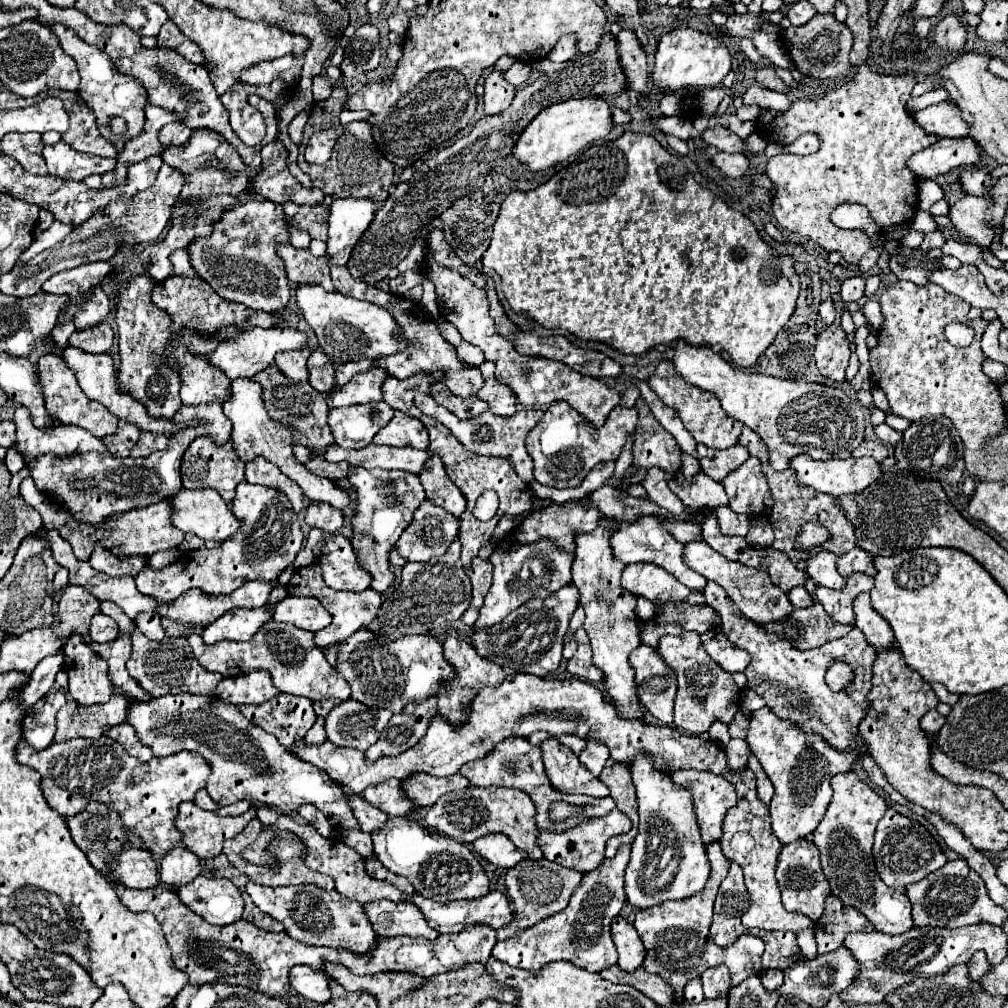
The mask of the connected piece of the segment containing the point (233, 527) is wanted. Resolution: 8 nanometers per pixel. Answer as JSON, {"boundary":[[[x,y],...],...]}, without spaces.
{"boundary":[[[211,488],[207,490],[181,490],[175,498],[173,498],[173,526],[177,526],[183,532],[191,532],[201,540],[217,540],[223,542],[227,538],[231,538],[233,534],[237,534],[239,530],[239,520],[233,516],[231,506]]]}

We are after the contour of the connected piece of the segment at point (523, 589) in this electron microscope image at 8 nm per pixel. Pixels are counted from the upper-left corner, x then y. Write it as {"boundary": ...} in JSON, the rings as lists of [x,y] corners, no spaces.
{"boundary":[[[505,538],[493,550],[489,562],[493,564],[493,584],[485,596],[479,618],[473,624],[473,630],[485,630],[493,624],[499,624],[507,614],[517,610],[521,604],[531,598],[547,598],[565,584],[571,582],[571,564],[573,556],[565,556],[565,552],[553,552],[553,548],[541,544],[517,544],[513,538]]]}

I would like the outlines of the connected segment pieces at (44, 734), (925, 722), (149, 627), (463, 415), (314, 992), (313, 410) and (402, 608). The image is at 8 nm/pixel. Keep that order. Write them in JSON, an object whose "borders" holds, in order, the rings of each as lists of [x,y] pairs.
{"borders":[[[[63,690],[49,692],[25,716],[23,738],[31,744],[31,748],[43,750],[43,748],[53,744],[55,714],[63,704],[65,704],[65,692]]],[[[931,710],[921,718],[921,728],[925,728],[925,732],[929,734],[937,734],[943,724],[945,724],[945,718],[937,710]]],[[[153,614],[137,616],[135,624],[137,624],[137,630],[141,630],[149,640],[161,640],[165,636],[159,616],[153,616]]],[[[431,390],[431,396],[437,404],[445,406],[449,412],[453,412],[459,420],[469,420],[475,418],[479,414],[483,414],[489,406],[477,398],[477,396],[469,396],[469,398],[457,398],[453,396],[449,390]]],[[[293,966],[289,978],[291,978],[291,988],[305,1000],[323,1004],[331,996],[325,972],[317,972],[309,966]]],[[[267,368],[265,372],[257,374],[253,380],[261,382],[261,386],[265,388],[265,406],[269,416],[273,416],[273,420],[279,422],[287,422],[297,430],[297,442],[311,448],[315,452],[315,458],[305,462],[305,466],[323,478],[333,478],[339,480],[343,478],[343,472],[349,472],[349,464],[345,462],[337,462],[331,464],[325,460],[325,450],[335,442],[329,426],[327,426],[327,402],[325,396],[321,392],[317,392],[309,382],[307,384],[285,384],[285,380],[281,380],[281,372],[277,372],[277,368]]],[[[455,538],[453,544],[447,548],[447,552],[441,558],[433,558],[429,562],[407,562],[403,566],[403,580],[401,586],[393,592],[391,600],[393,602],[383,602],[377,618],[373,620],[373,624],[369,624],[369,630],[373,632],[381,632],[385,638],[401,638],[405,634],[429,634],[429,630],[443,630],[449,624],[457,622],[461,618],[461,614],[467,610],[469,600],[471,600],[471,582],[469,576],[465,574],[463,566],[461,566],[461,542]]]]}

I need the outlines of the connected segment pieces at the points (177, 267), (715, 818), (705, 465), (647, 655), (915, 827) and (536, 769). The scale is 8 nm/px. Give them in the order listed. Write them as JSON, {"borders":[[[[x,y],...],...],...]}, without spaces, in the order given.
{"borders":[[[[175,250],[175,252],[171,252],[169,260],[171,260],[171,266],[173,266],[173,276],[183,276],[183,278],[197,278],[199,276],[197,270],[193,268],[193,264],[191,264],[189,252]]],[[[681,770],[671,778],[675,786],[687,788],[693,794],[693,812],[697,816],[701,840],[705,844],[717,842],[721,838],[725,812],[737,802],[733,784],[727,784],[723,776],[695,770]]],[[[703,444],[697,446],[697,460],[703,472],[717,482],[721,482],[733,470],[737,470],[747,458],[749,458],[749,450],[739,444],[727,450],[711,450],[711,448],[705,448]]],[[[637,646],[629,656],[635,670],[639,702],[663,724],[673,722],[673,700],[677,692],[677,680],[673,670],[663,664],[651,646]]],[[[887,810],[885,816],[879,820],[877,830],[875,830],[875,844],[873,844],[873,860],[879,878],[895,890],[905,890],[905,886],[923,880],[929,872],[941,868],[947,858],[937,844],[937,840],[927,832],[925,826],[919,822],[895,812]]],[[[509,738],[503,740],[501,744],[497,744],[497,748],[485,756],[483,760],[477,762],[467,762],[465,766],[461,766],[461,776],[465,776],[473,786],[509,786],[509,788],[517,788],[523,790],[525,794],[529,794],[529,798],[535,804],[535,820],[537,820],[537,828],[539,832],[565,832],[569,828],[574,828],[586,820],[585,816],[577,816],[567,820],[567,822],[549,822],[547,818],[547,810],[551,800],[569,800],[573,804],[585,804],[587,806],[587,818],[599,818],[609,814],[615,808],[615,800],[611,796],[607,798],[593,798],[593,796],[585,796],[585,794],[561,794],[557,792],[549,778],[547,772],[543,768],[543,760],[541,760],[541,750],[539,746],[531,746],[525,738]]]]}

